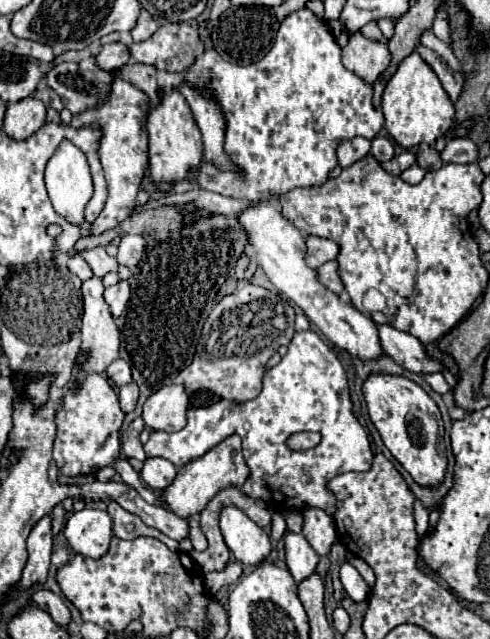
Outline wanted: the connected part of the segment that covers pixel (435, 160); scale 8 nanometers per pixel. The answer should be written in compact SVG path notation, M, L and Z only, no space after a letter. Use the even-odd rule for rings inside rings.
M423 145L417 151L417 165L431 171L431 169L439 169L443 163L441 163L441 157L439 157L437 149L433 149L431 145Z

